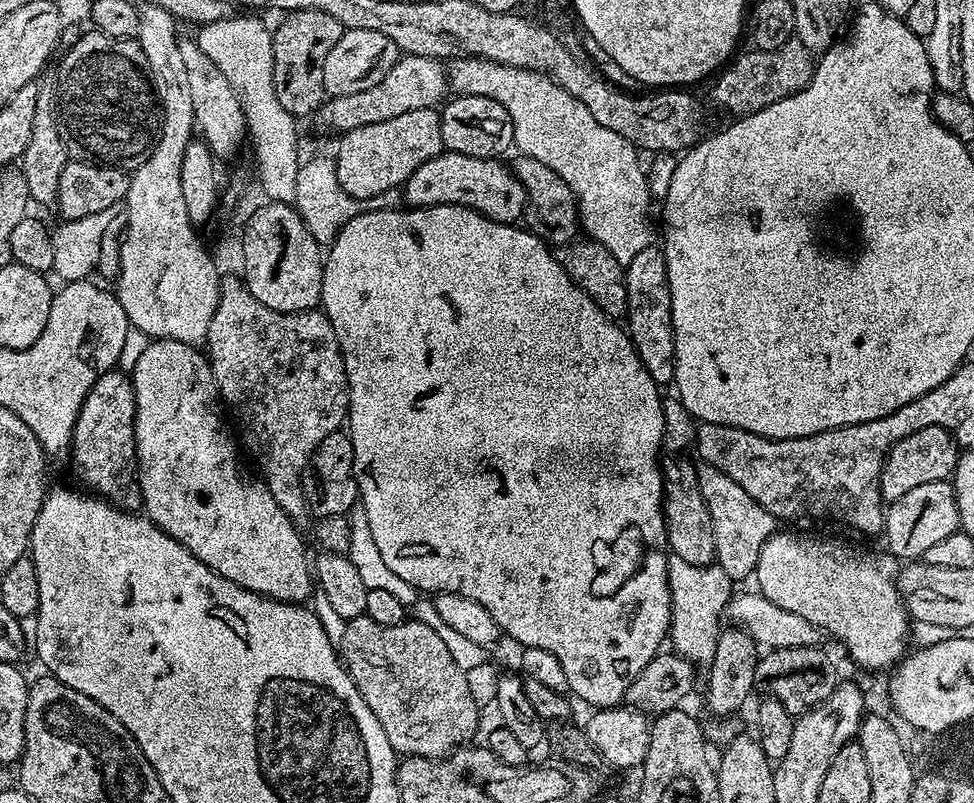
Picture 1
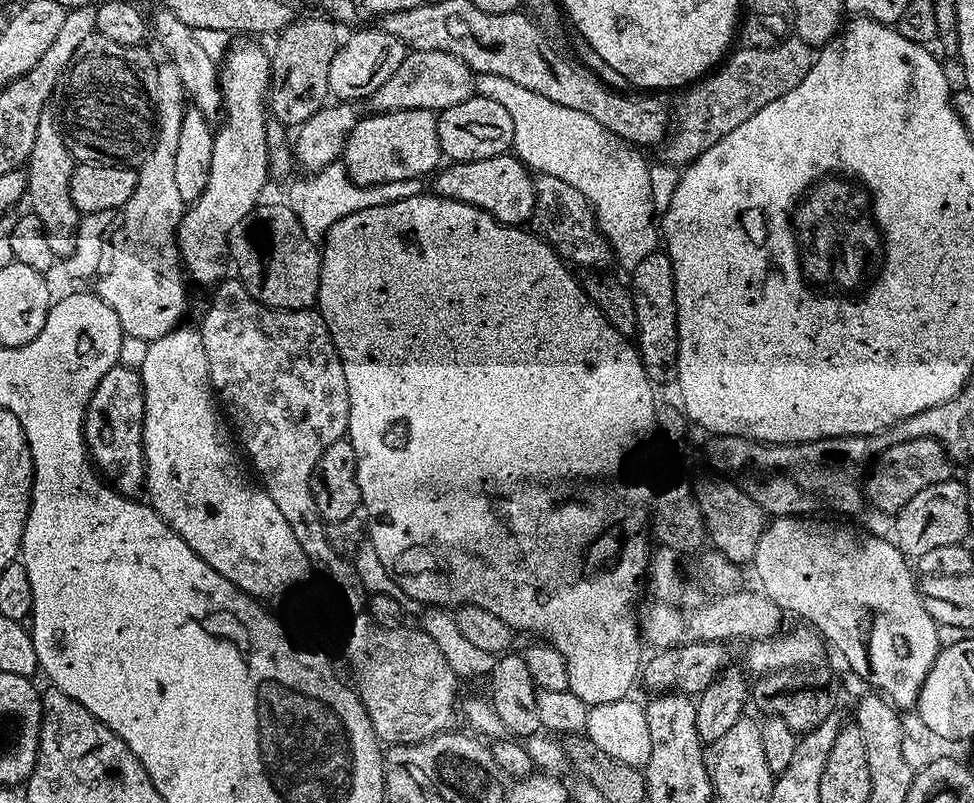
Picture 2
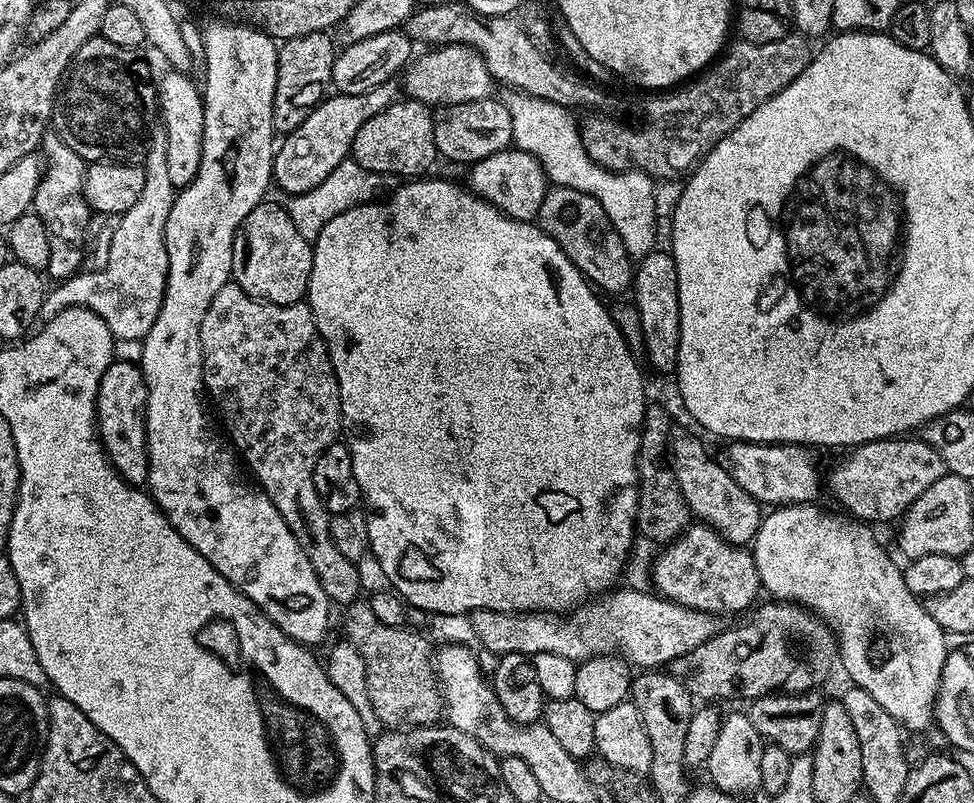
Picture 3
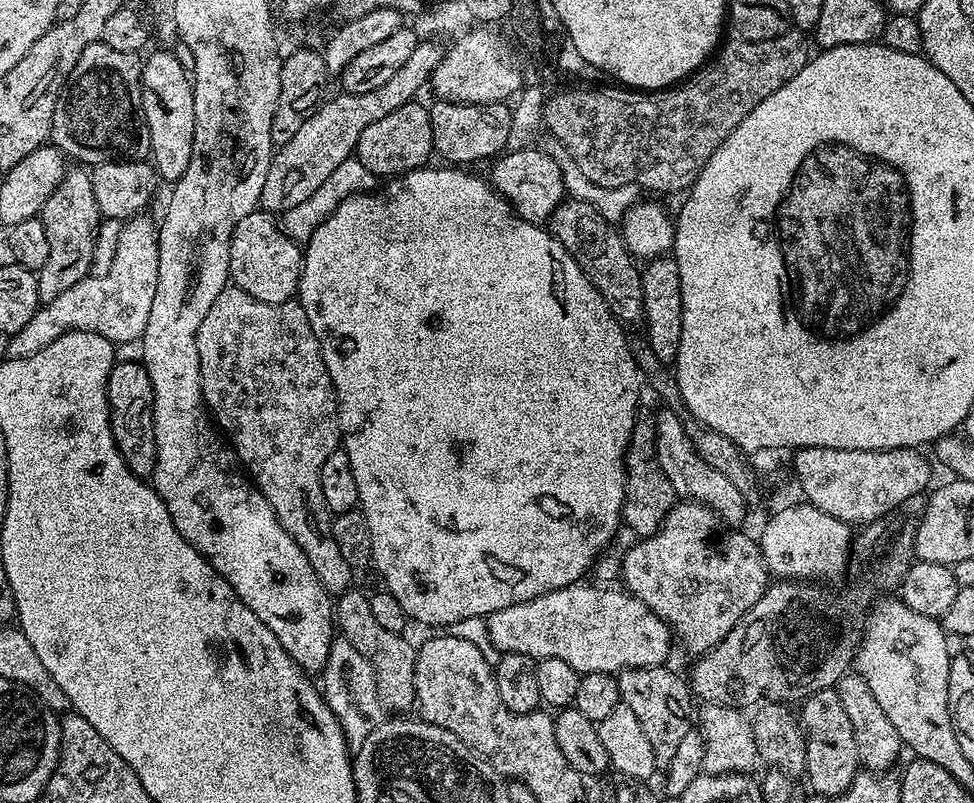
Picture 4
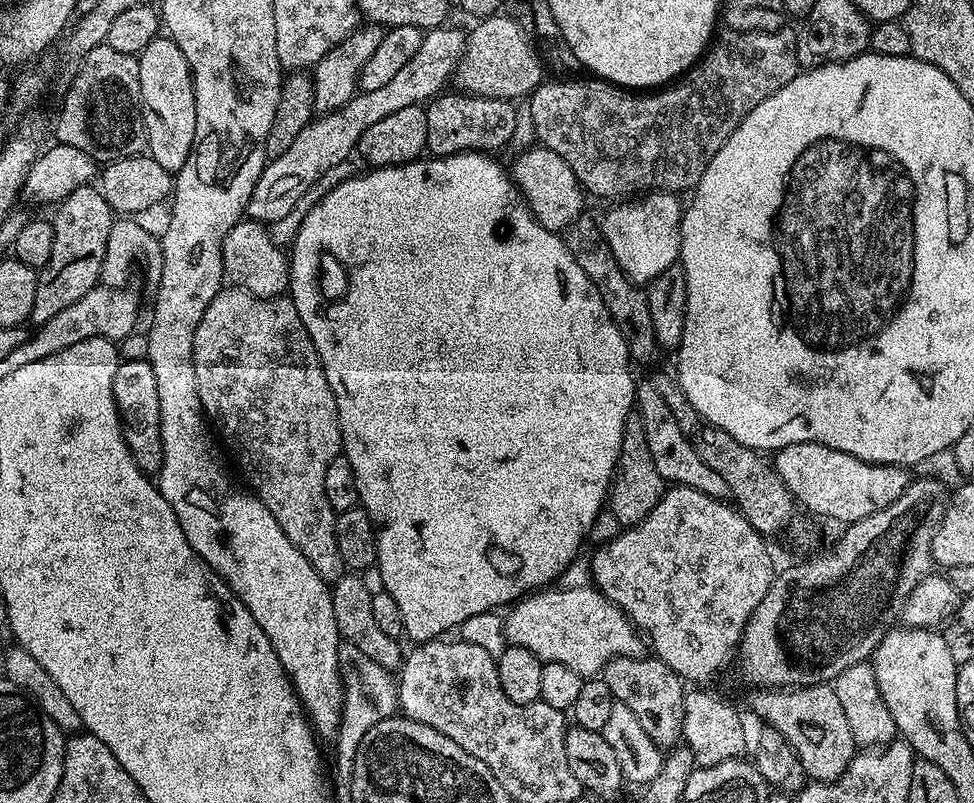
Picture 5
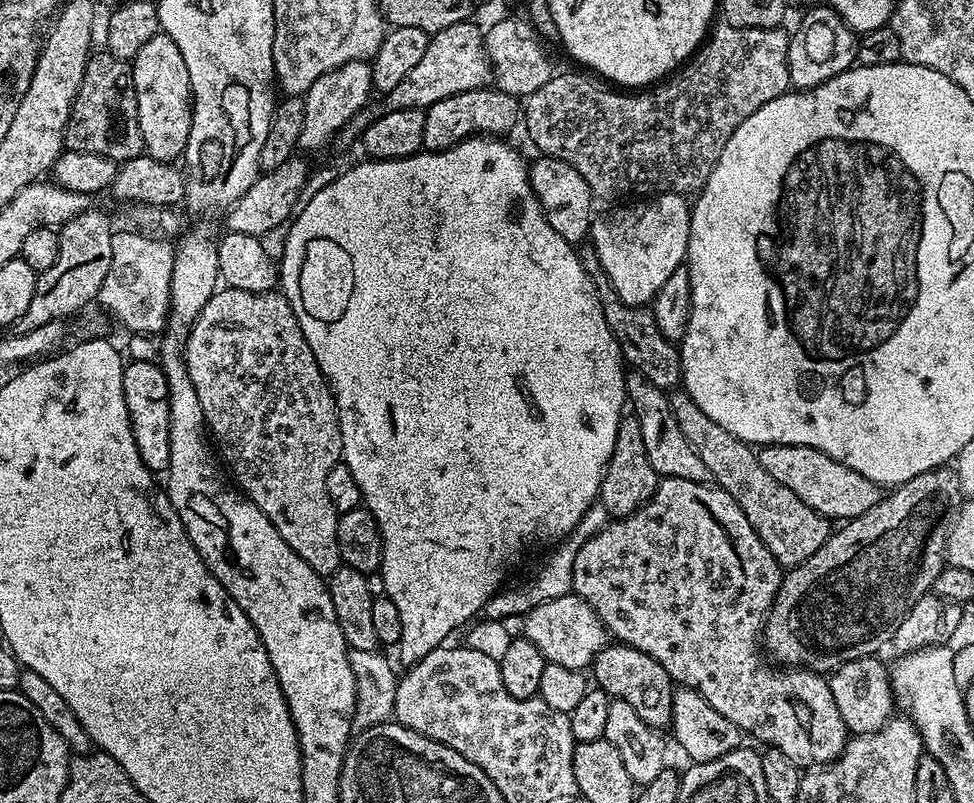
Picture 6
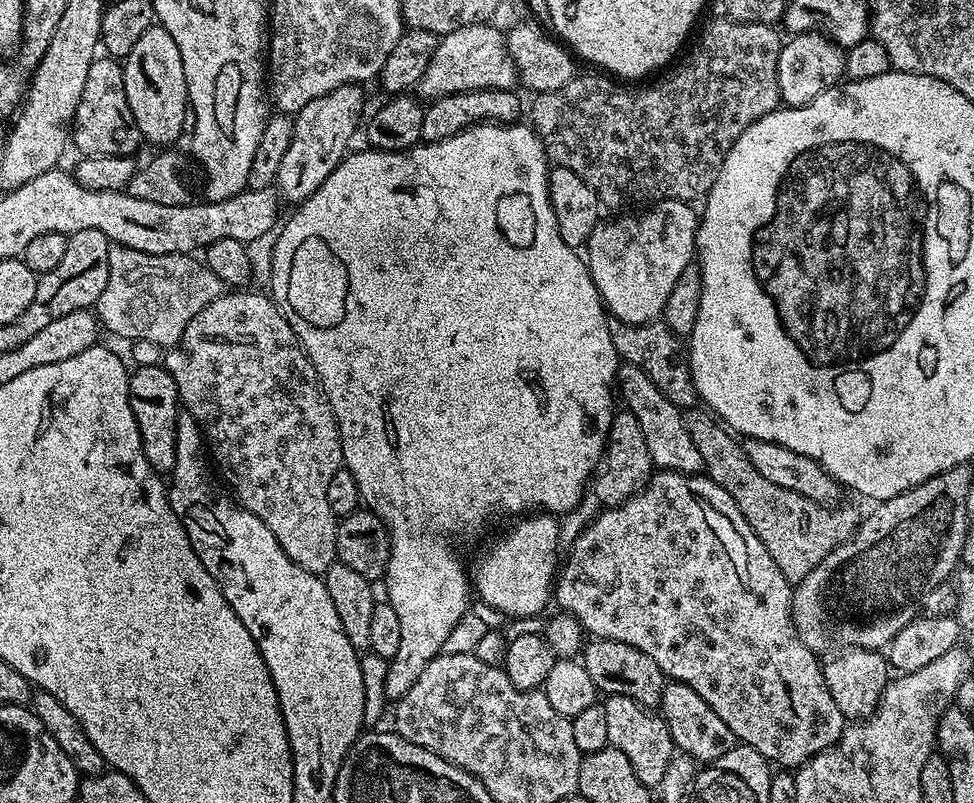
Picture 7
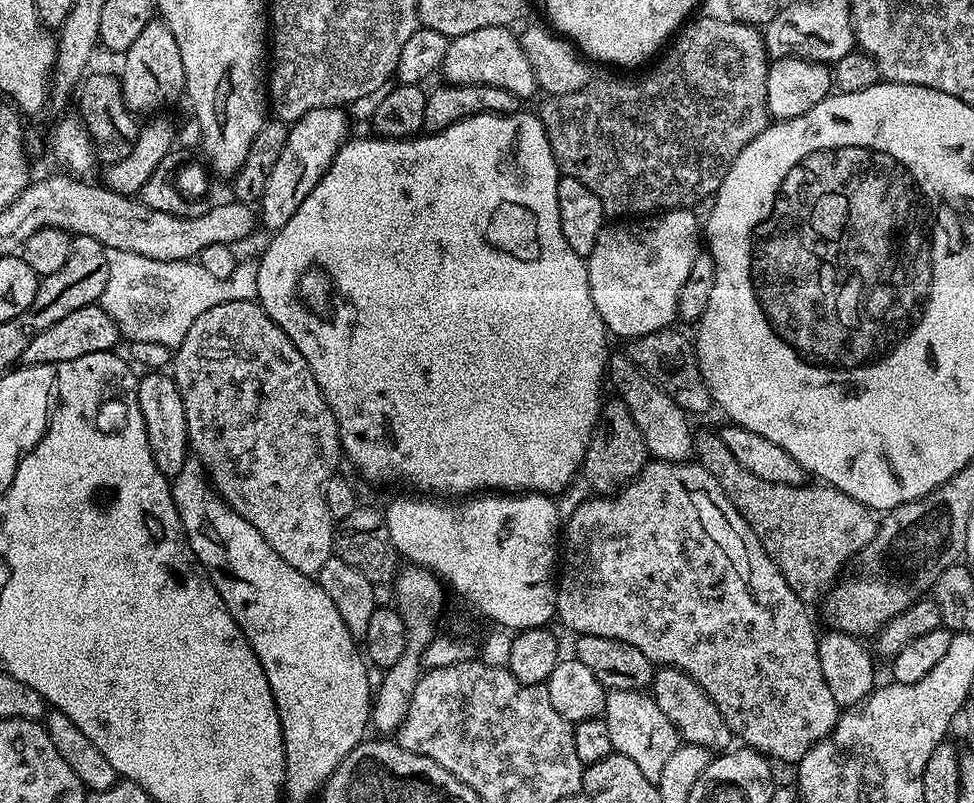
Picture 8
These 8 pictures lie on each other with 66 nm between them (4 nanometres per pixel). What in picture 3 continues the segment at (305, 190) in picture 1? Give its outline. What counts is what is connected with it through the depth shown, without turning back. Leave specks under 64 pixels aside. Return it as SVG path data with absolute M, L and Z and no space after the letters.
M349 158L338 166L334 166L333 172L326 178L322 178L322 182L318 182L318 186L314 186L314 190L306 190L306 194L291 197L287 201L286 207L290 214L290 222L294 222L294 230L298 230L298 234L302 234L302 238L314 242L318 238L318 234L322 234L326 222L338 218L338 214L350 210L356 204L373 203L385 194L395 192L397 187L397 177L383 172L371 172L358 166L356 160Z

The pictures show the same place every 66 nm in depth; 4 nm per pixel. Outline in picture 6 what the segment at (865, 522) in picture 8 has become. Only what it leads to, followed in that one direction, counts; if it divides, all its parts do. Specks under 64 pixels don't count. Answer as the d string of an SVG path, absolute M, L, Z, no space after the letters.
M676 390L669 395L670 410L678 422L678 430L686 434L686 442L694 446L698 458L706 462L706 470L710 470L712 480L746 514L746 522L758 534L758 538L770 550L770 554L780 565L781 569L796 568L814 550L818 550L827 542L830 535L830 524L823 516L819 516L794 490L782 486L765 470L760 461L757 449L751 444L734 438L730 430L722 430L718 422L706 418L703 410L698 410L698 402L690 398L683 390Z

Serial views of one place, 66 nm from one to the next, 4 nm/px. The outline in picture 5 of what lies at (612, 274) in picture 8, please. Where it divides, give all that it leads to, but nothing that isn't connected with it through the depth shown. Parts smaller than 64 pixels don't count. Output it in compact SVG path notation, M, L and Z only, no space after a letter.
M651 190L635 198L616 202L602 219L602 231L608 248L621 272L637 286L647 285L680 258L681 197L674 192Z

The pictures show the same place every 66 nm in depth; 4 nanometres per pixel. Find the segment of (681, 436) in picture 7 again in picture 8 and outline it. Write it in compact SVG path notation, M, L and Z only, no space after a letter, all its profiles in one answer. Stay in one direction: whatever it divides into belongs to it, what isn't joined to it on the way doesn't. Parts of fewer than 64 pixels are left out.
M616 354L609 355L606 376L610 381L611 387L612 384L616 387L615 395L626 406L626 410L630 410L630 414L634 414L634 422L638 422L638 430L642 430L642 438L646 438L648 455L651 459L678 462L679 464L693 459L694 428L688 425L688 420L690 420L689 413L684 412L682 406L678 406L678 402L674 402L674 398L670 398L670 394L662 391L627 354L620 354L620 356L616 356Z

